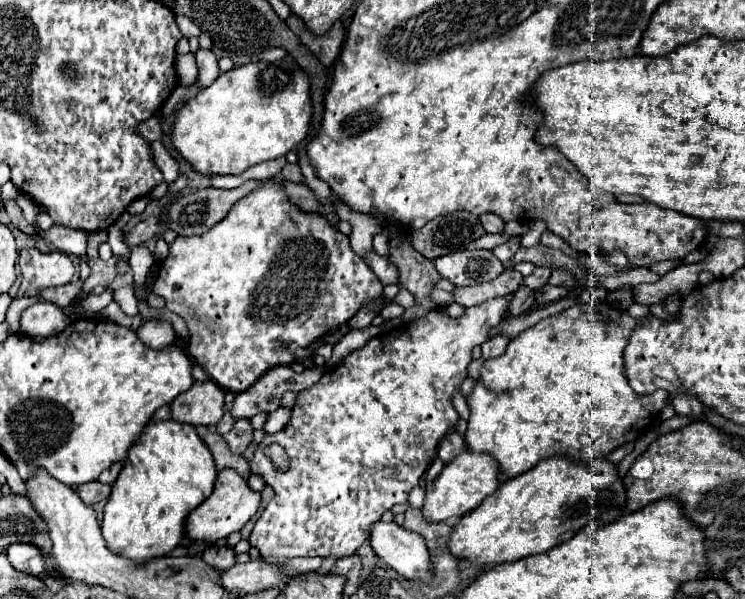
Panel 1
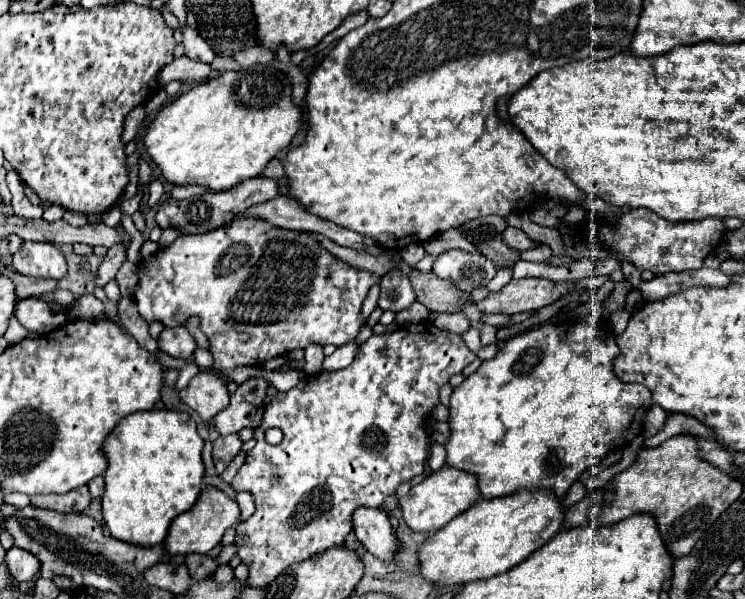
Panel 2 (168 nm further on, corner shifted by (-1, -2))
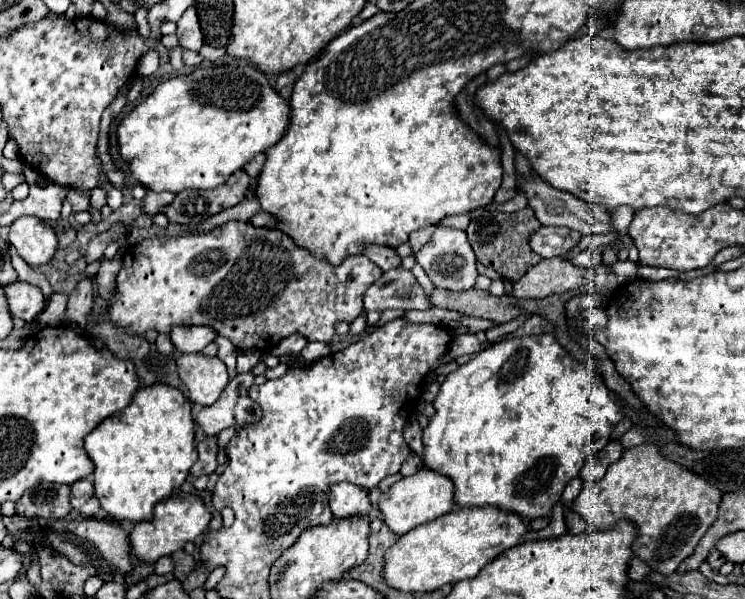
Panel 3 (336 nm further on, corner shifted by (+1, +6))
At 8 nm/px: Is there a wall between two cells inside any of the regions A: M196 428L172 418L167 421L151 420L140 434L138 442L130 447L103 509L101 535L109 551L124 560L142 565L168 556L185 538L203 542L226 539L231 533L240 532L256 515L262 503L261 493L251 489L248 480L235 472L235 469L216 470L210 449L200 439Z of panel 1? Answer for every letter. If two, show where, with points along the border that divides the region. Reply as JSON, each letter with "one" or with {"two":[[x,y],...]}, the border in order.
{"A":{"two":[[219,470],[211,493],[186,518],[185,528],[187,537]]}}

